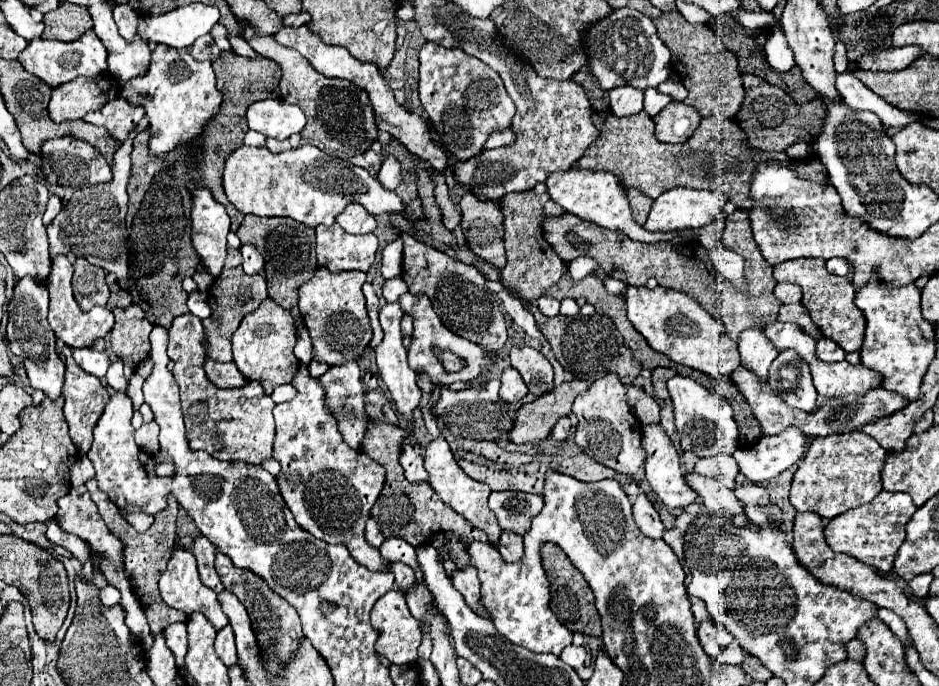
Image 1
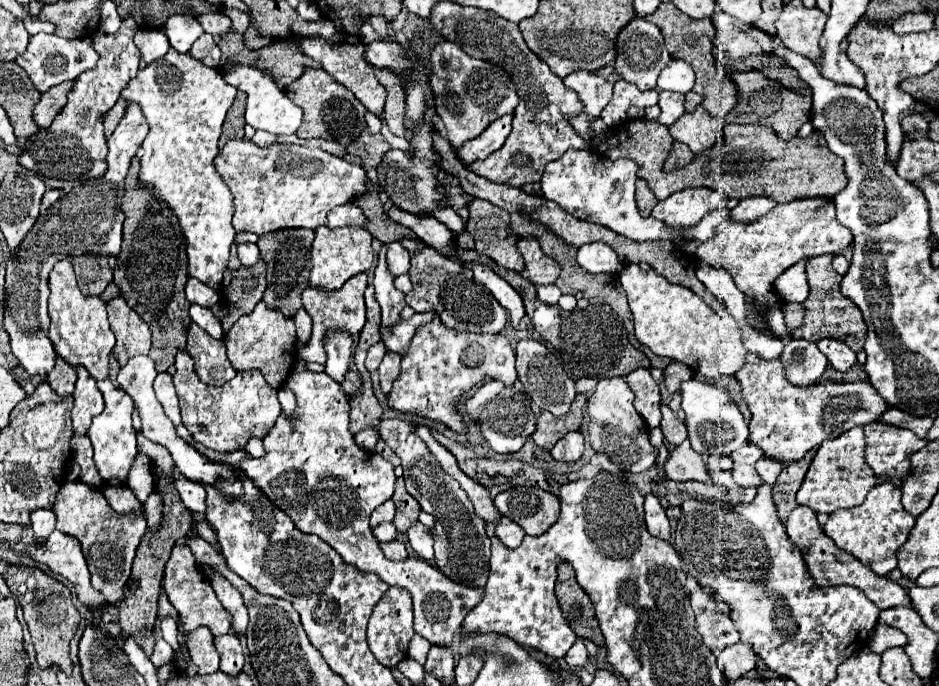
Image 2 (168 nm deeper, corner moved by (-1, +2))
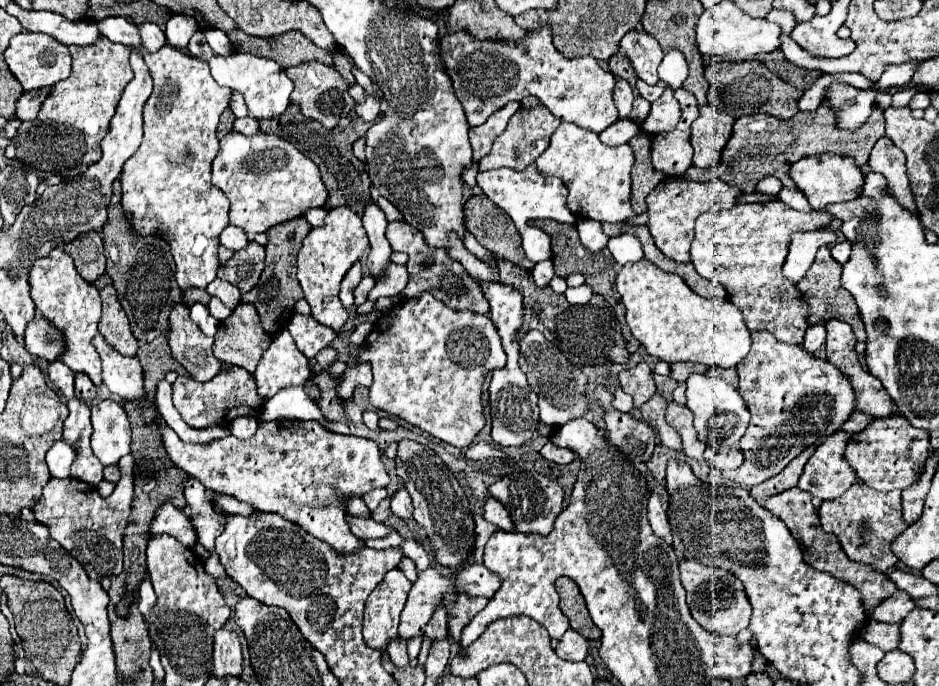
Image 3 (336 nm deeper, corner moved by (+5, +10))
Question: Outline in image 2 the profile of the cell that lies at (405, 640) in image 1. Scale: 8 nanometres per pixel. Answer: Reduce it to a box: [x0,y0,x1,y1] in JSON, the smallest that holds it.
[368,587,414,667]

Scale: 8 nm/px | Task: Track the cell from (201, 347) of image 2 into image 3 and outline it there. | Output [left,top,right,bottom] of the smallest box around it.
[168,303,220,381]

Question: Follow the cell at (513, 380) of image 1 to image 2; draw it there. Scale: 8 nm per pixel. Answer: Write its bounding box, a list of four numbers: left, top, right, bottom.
[388,317,518,431]

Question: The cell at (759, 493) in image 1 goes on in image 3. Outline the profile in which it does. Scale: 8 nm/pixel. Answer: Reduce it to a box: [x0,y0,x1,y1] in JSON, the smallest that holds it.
[712,449,742,471]

